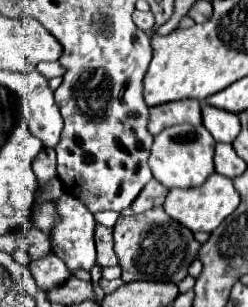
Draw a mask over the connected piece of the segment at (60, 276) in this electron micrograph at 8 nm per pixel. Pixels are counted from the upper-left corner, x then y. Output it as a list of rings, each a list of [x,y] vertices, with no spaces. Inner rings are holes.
[[[48,253],[40,261],[30,261],[30,269],[42,291],[58,287],[70,277],[64,261],[60,261],[56,253]]]

